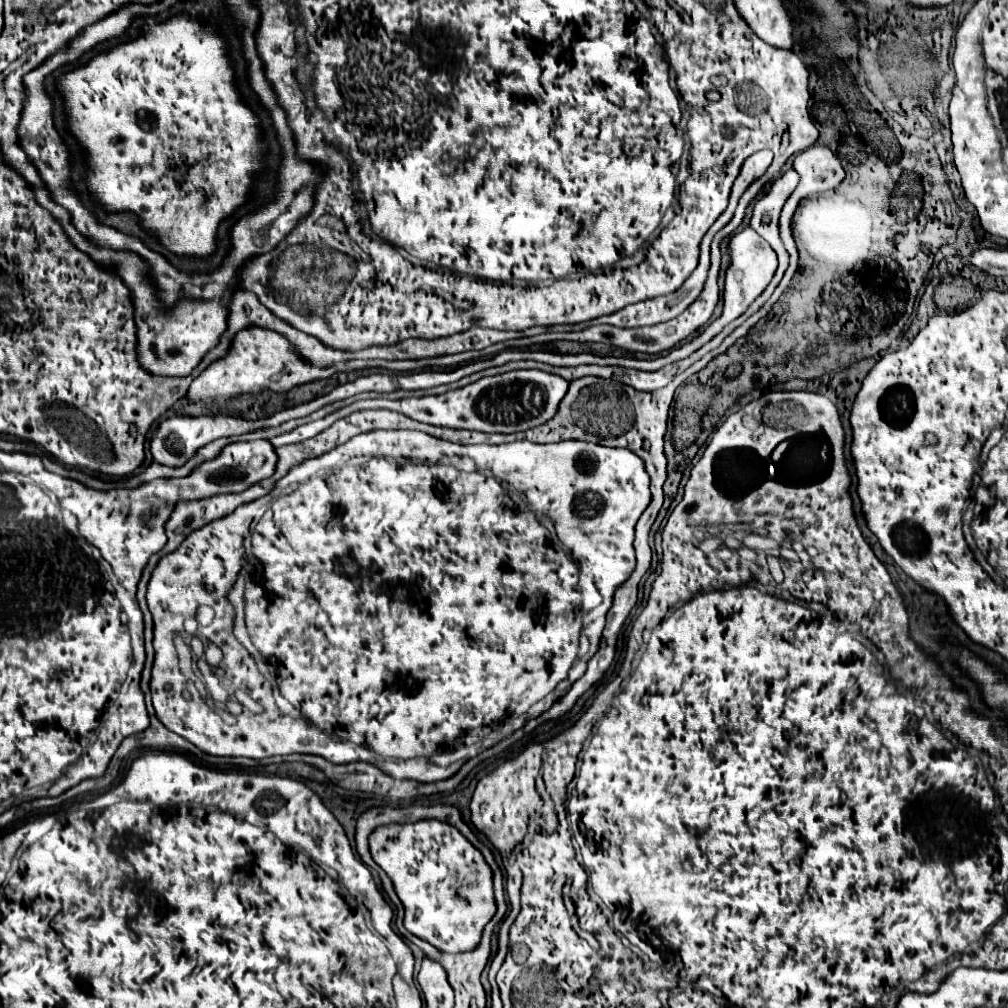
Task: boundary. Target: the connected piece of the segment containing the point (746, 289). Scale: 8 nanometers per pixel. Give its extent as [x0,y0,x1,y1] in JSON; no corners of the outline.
[606,228,778,372]

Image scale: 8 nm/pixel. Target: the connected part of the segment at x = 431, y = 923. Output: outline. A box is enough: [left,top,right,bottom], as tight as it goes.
[368,818,496,954]

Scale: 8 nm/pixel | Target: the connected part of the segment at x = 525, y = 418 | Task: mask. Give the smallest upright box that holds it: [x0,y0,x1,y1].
[364,370,568,432]

